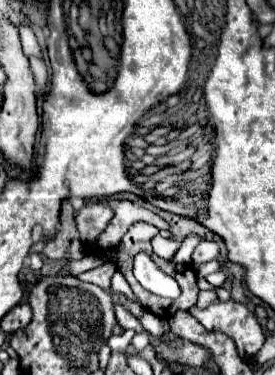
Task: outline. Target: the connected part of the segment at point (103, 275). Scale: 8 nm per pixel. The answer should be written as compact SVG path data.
M108 261L108 263L104 263L104 265L96 267L96 269L90 269L90 271L81 273L78 275L78 279L98 285L103 289L109 289L111 287L111 278L114 271L116 271L116 265Z

